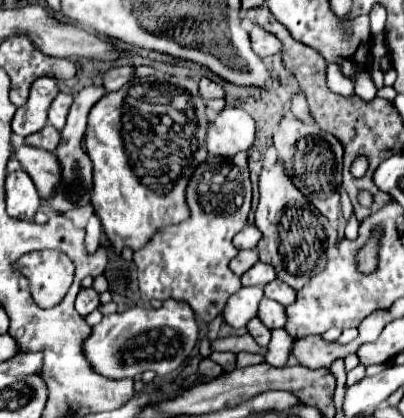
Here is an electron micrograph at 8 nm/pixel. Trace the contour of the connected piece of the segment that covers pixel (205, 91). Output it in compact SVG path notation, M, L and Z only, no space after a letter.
M210 78L200 80L200 94L202 98L224 98L224 88L218 82L212 82Z

